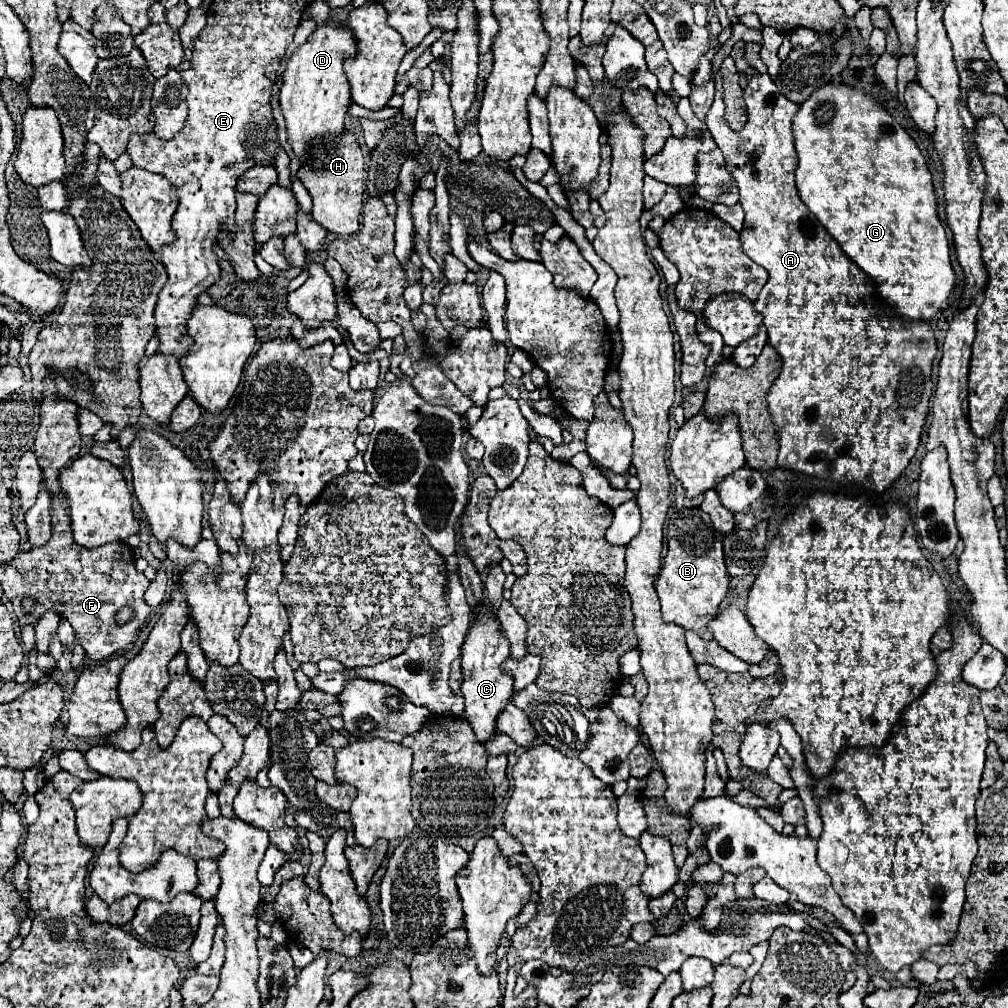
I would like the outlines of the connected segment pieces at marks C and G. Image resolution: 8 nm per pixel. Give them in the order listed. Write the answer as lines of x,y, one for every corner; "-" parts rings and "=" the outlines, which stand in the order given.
480,606
480,614
474,618
472,628
468,630
466,642
462,646
462,698
466,704
466,720
470,722
476,742
488,742
496,730
498,712
502,712
512,702
512,678
500,670
500,664
510,656
510,642
504,638
498,620
488,612
486,606
=
846,84
814,90
792,118
798,152
796,188
800,200
820,220
840,248
878,284
878,296
910,320
932,320
954,288
950,246
936,214
936,196
924,156
908,132
872,96

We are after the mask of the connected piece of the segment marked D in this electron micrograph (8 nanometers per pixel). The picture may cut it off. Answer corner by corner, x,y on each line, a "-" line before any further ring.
324,22
318,24
316,30
308,36
308,40
288,58
286,70
282,74
282,88
280,88
280,108
286,118
286,128
288,128
288,140
298,154
300,162
308,154
308,146
316,136
338,136
344,132
344,118
348,112
348,106
352,104
350,98
350,84
344,74
344,60
352,58
356,54
356,36
352,30
344,24
334,24
334,22

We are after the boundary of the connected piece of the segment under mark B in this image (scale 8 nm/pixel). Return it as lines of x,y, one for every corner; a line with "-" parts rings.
700,508
678,510
674,514
684,514
668,522
668,554
664,558
664,568
656,580
656,592
662,606
664,622
674,622
684,630
692,630
706,638
710,632
706,624
718,614
718,606
724,600
730,584
730,576
724,564
722,534
712,528
710,516

